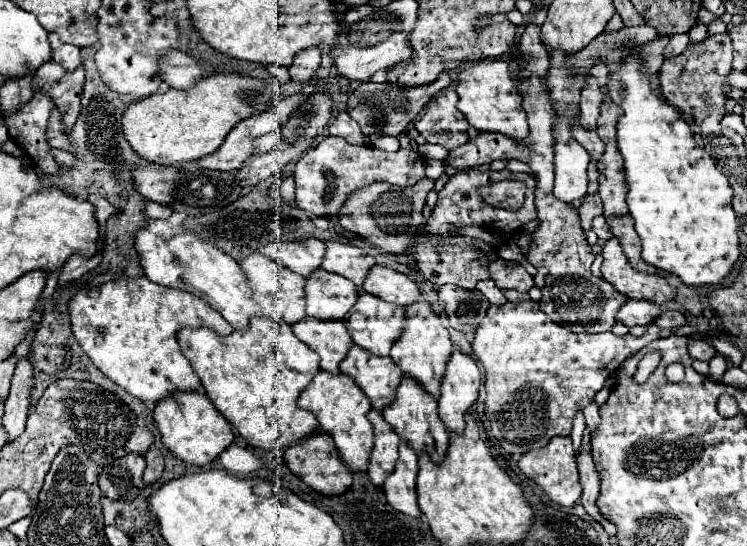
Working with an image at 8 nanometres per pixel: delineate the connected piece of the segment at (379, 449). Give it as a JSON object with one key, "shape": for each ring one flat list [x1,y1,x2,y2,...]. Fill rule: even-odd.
{"shape":[[370,410,368,420,374,426,374,448,368,458,368,476,376,486,382,486,384,478,394,470,394,464,398,460,398,444,400,436,396,430,386,422,380,410]]}

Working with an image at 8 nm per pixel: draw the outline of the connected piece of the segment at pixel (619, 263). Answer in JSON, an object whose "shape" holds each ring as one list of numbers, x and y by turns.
{"shape":[[612,236,610,240,606,240,602,256,604,256,604,262,600,270,604,280,610,282,624,296,644,298,654,304,664,304,676,296,676,290,666,282,666,278,634,270,628,264,628,258,620,248,618,238]]}

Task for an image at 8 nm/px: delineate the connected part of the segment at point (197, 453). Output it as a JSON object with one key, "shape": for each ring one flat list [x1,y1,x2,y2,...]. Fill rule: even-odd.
{"shape":[[178,390,176,394,166,396,164,400,158,400,152,416,154,416,156,428,162,434,164,446,188,464,204,466,204,464,212,462,234,440,228,420,212,406,212,402,206,396,202,396,198,392,180,392]]}

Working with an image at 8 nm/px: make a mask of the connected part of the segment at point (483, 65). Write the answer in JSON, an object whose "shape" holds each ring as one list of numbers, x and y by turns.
{"shape":[[480,60,458,74,458,88,460,100,458,110,468,118,472,128,480,132,500,132,516,142,524,142,528,136,526,112,522,108,522,96,516,90,516,84,510,76,506,60]]}

